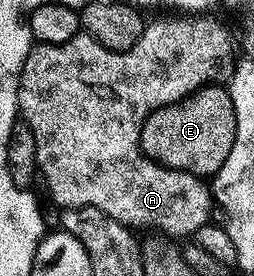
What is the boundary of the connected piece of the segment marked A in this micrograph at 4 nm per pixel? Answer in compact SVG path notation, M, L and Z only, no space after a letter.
M200 16L195 20L188 20L192 22L152 22L149 21L147 25L144 27L144 31L142 32L142 36L138 40L138 44L134 44L134 48L130 48L129 50L108 50L102 44L98 44L95 40L90 37L89 34L85 34L83 32L76 34L70 40L66 40L66 44L36 44L33 45L32 50L26 56L26 64L22 68L22 72L20 73L20 83L18 84L18 88L16 91L18 92L18 114L19 117L23 120L24 123L30 128L30 132L34 132L34 144L36 145L36 164L38 167L39 177L44 178L44 182L48 185L48 194L53 198L54 201L57 202L57 207L63 208L65 210L69 210L70 208L82 208L83 206L93 206L94 208L98 208L102 211L106 216L110 216L114 220L118 220L119 222L123 222L125 226L129 228L137 228L136 226L152 226L148 228L155 228L157 231L163 232L177 240L184 240L184 237L195 235L195 232L198 228L202 228L203 226L209 225L210 218L208 218L208 213L213 212L214 210L214 201L213 197L210 193L209 187L206 185L205 179L198 178L194 174L187 174L186 172L182 172L181 170L172 170L169 166L161 166L160 163L155 162L152 158L147 158L145 156L143 150L140 149L140 133L142 132L142 124L144 121L148 119L148 115L152 113L153 109L157 106L165 106L166 104L170 104L171 102L177 102L179 98L185 98L186 95L192 94L194 91L200 89L202 86L206 86L212 83L220 84L225 81L232 72L234 65L234 57L232 58L232 42L228 39L228 34L223 30L222 27L219 26L218 23L208 19L208 16Z

